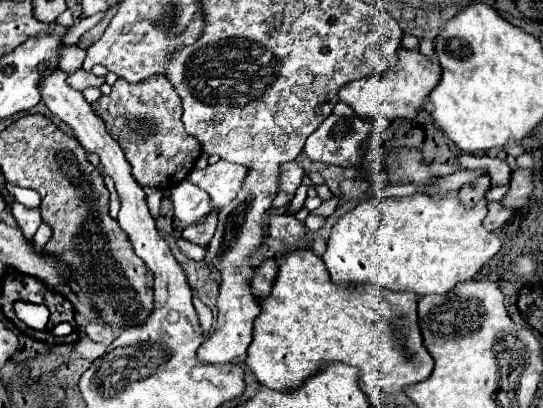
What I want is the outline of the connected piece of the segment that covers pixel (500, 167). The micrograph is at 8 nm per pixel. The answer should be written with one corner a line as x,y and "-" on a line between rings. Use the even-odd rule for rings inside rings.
451,146
453,153
459,157
459,165
463,169
483,169
491,177
491,187
487,191
487,201
501,201
507,185
509,185
509,175
511,169
509,165
499,159
499,157
489,157
489,155
465,155
464,152

